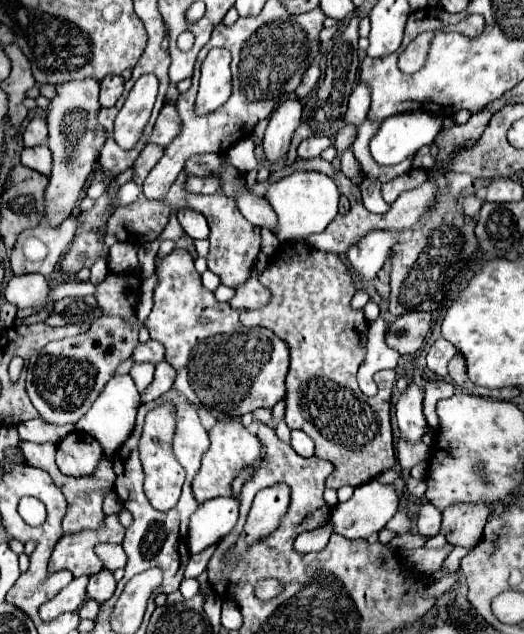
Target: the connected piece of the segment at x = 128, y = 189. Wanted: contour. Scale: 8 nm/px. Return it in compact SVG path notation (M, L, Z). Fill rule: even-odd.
M126 183L120 191L118 191L118 195L116 195L116 199L112 201L112 209L118 209L118 207L124 207L124 205L130 205L130 203L134 203L136 199L138 199L138 195L140 195L140 187L136 185L136 183Z

